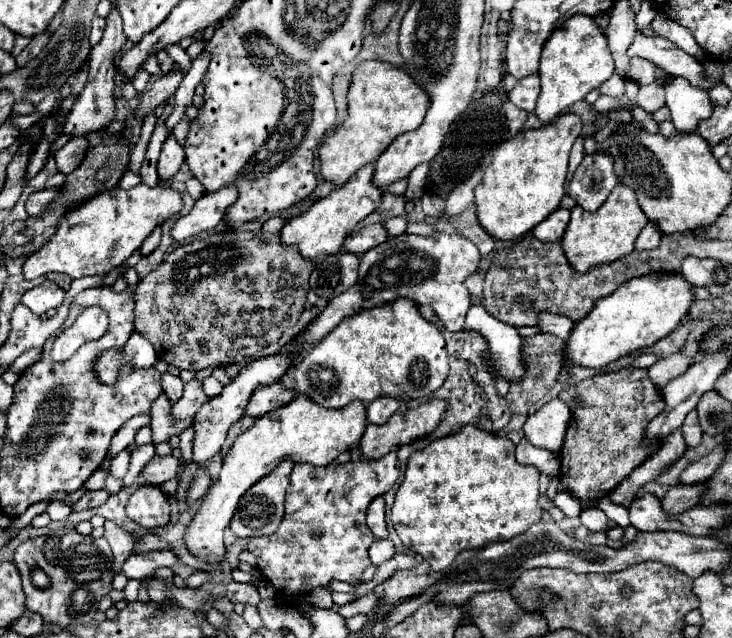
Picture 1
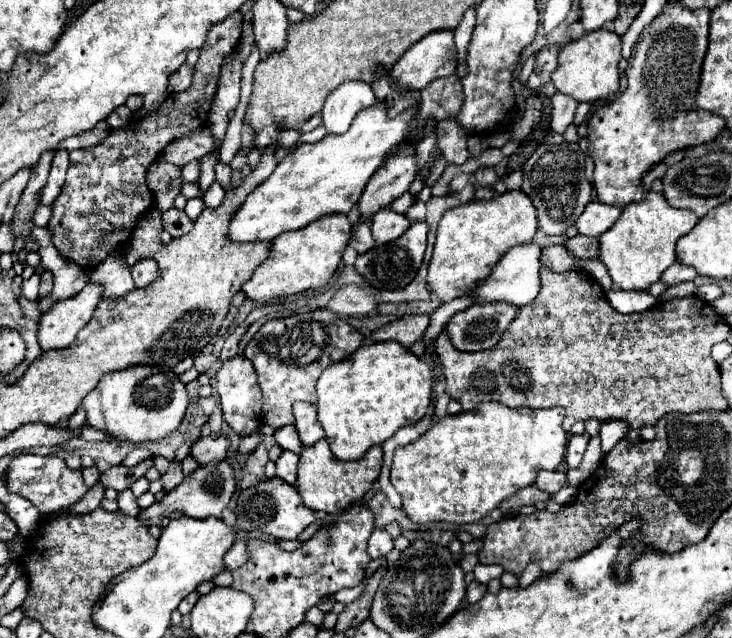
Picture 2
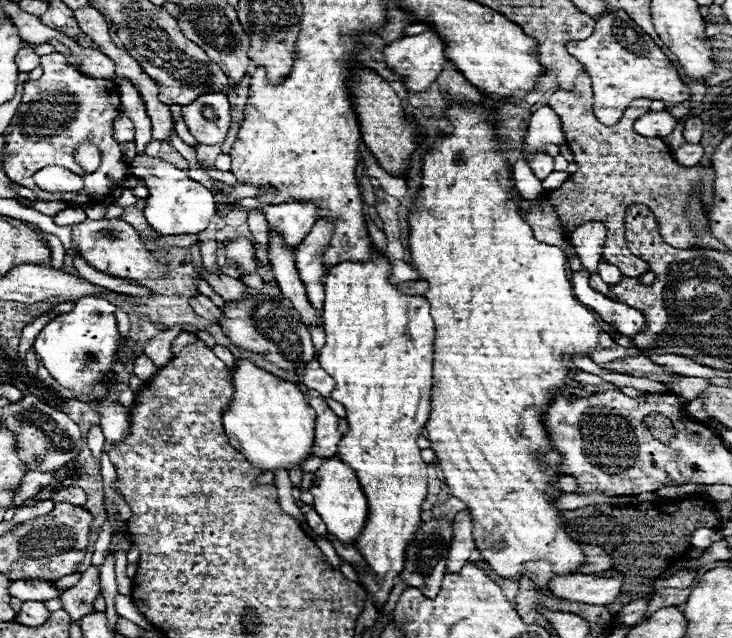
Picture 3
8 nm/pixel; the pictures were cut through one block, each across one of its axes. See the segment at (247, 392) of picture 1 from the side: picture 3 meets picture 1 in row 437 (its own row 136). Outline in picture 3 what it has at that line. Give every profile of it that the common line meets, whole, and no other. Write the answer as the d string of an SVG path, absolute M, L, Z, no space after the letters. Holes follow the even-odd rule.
M204 94L182 108L192 136L200 144L222 144L230 128L230 104L224 94Z

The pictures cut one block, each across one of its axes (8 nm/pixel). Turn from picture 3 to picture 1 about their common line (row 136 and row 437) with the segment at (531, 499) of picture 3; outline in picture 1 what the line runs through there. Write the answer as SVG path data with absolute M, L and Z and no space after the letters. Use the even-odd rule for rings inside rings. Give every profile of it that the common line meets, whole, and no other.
M464 426L464 428L460 428L454 434L448 434L448 436L432 440L424 450L418 450L418 452L414 452L408 458L406 478L404 478L402 486L398 488L396 500L392 504L392 526L394 526L396 534L400 536L400 540L408 548L412 548L416 554L420 554L424 560L428 560L428 564L432 566L432 570L446 570L452 564L452 560L462 550L484 548L484 544L490 544L490 542L496 542L496 540L510 540L512 536L518 536L520 532L524 532L524 528L528 528L530 524L536 524L536 520L542 518L542 508L538 504L538 498L540 498L540 482L538 482L538 478L540 478L540 472L534 466L524 466L524 464L516 462L516 458L514 458L514 442L512 440L494 436L494 434L490 434L486 430L480 430L476 426Z

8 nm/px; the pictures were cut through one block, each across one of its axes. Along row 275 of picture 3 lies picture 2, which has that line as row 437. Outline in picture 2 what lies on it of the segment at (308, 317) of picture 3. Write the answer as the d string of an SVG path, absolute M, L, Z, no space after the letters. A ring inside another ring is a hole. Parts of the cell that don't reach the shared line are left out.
M294 426L276 428L274 438L276 438L276 444L282 446L284 450L290 450L290 452L296 452L296 454L302 452L302 444L300 444L300 438L296 436L296 428Z

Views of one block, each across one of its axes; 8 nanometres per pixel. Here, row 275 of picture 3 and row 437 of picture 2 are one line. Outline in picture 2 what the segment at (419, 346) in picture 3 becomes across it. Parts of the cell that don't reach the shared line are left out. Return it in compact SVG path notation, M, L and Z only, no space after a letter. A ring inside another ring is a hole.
M396 342L362 344L354 354L346 356L340 362L332 362L318 378L316 406L318 406L318 420L324 426L334 456L342 460L356 460L368 448L380 446L382 442L392 438L400 426L418 422L426 414L426 406L430 402L430 390L432 390L432 374L428 364Z

